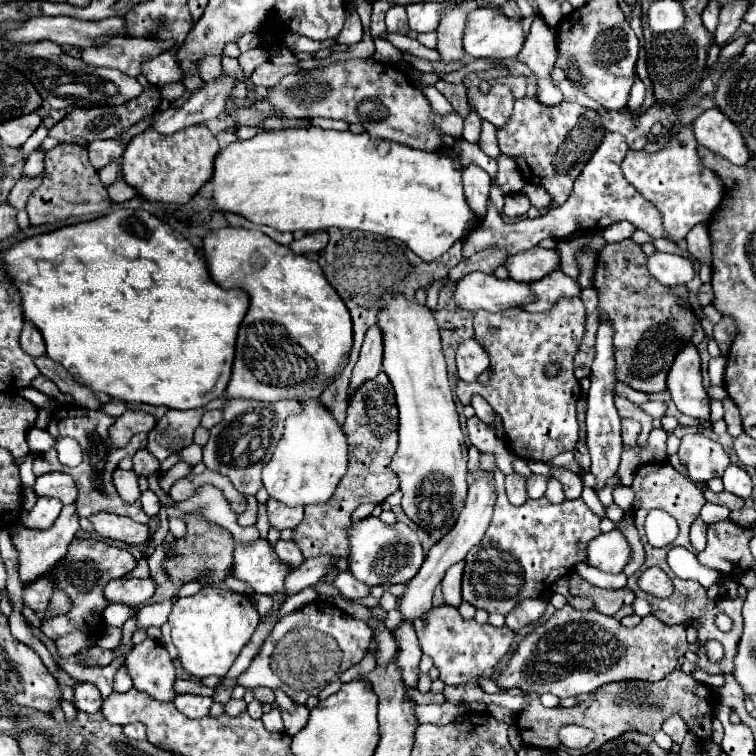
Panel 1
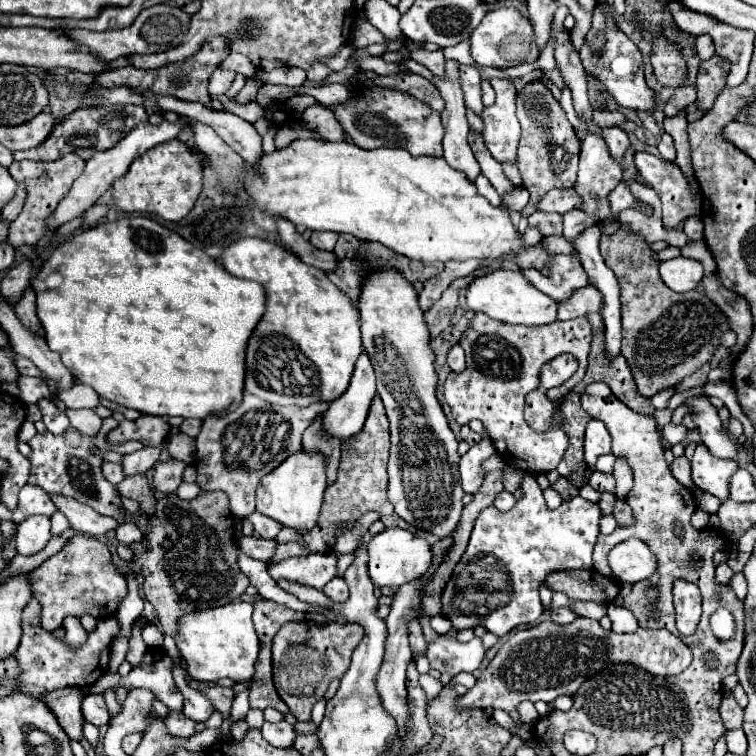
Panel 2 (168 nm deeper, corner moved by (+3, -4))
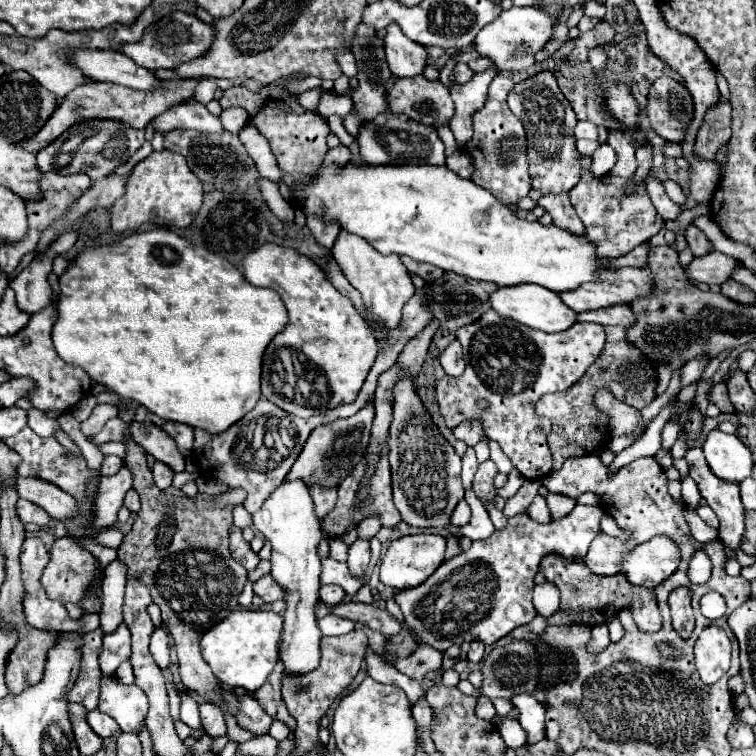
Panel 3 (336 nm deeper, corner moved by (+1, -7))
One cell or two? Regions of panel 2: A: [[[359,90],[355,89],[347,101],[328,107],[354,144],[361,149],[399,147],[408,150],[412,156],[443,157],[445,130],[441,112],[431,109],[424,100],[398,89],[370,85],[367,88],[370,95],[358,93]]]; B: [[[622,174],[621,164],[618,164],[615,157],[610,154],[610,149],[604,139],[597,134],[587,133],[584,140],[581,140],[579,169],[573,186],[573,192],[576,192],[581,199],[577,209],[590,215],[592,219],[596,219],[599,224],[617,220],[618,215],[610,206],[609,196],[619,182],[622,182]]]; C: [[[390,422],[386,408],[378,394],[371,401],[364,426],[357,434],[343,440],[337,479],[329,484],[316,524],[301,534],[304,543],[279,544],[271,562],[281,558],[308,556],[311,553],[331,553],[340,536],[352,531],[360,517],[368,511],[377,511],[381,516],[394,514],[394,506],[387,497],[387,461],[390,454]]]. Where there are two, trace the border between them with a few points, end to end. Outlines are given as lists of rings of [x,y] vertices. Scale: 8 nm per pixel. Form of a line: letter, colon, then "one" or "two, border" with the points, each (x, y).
A: one
B: one
C: one

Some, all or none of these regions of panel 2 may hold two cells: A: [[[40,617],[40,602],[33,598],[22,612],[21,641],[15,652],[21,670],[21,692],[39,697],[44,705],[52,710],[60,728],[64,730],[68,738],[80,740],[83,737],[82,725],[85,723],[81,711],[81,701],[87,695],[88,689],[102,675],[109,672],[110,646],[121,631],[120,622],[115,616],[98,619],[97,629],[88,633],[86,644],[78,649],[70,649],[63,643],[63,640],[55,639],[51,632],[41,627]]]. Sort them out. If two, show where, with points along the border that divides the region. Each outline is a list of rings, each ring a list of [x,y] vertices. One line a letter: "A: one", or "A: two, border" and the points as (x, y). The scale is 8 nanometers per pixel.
A: two, border (87, 689), (84, 686), (64, 686), (48, 690), (37, 696)

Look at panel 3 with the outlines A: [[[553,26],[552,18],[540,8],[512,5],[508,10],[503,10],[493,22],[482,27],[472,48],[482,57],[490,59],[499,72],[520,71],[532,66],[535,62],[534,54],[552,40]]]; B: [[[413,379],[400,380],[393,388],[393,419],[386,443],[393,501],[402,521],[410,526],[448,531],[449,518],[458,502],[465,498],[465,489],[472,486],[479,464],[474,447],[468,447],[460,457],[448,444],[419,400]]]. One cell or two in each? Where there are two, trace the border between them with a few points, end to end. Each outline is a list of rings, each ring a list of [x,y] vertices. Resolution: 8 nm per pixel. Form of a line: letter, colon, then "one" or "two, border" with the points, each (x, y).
A: one
B: two, border (461, 457), (460, 476), (465, 488)

